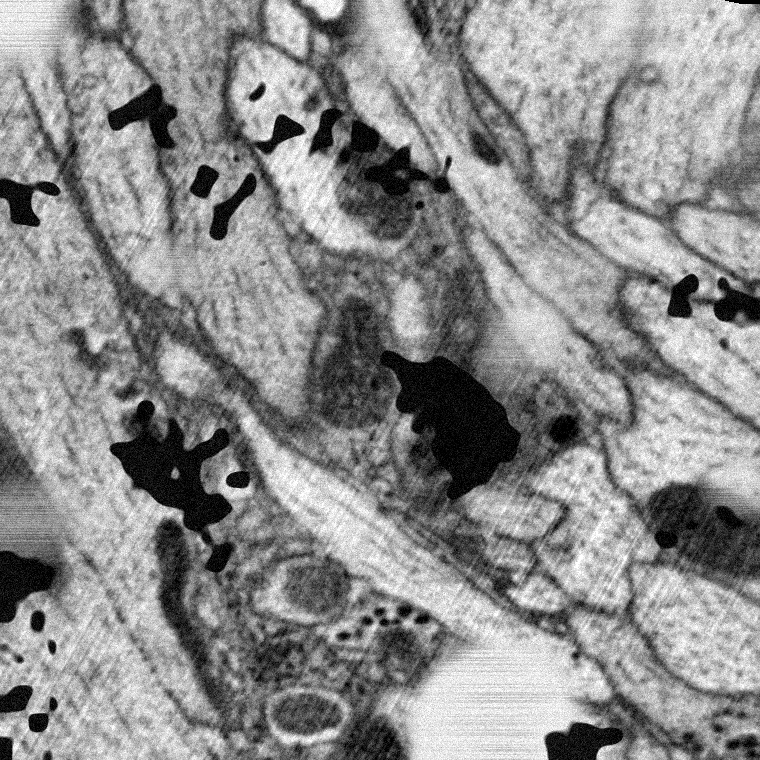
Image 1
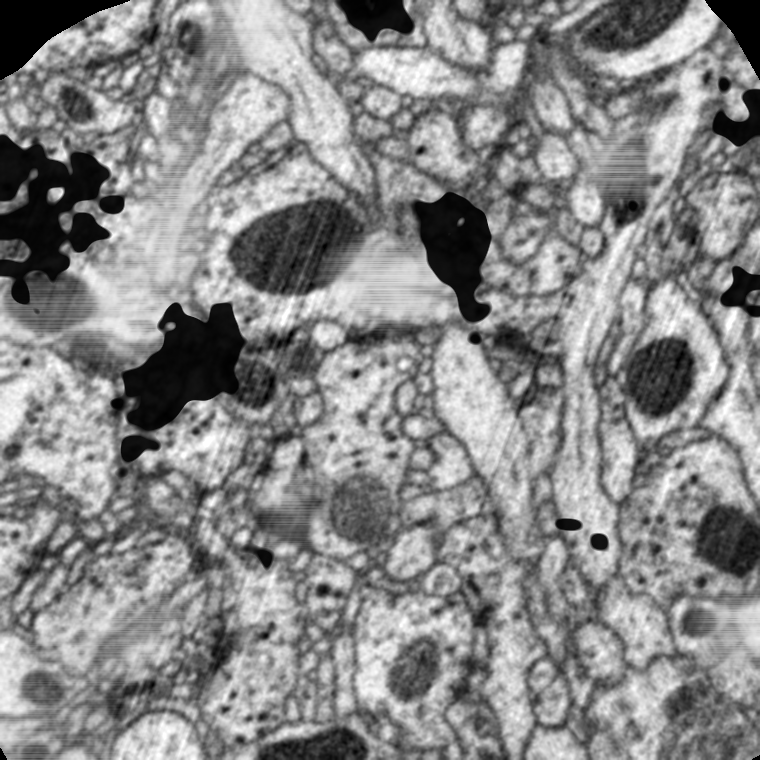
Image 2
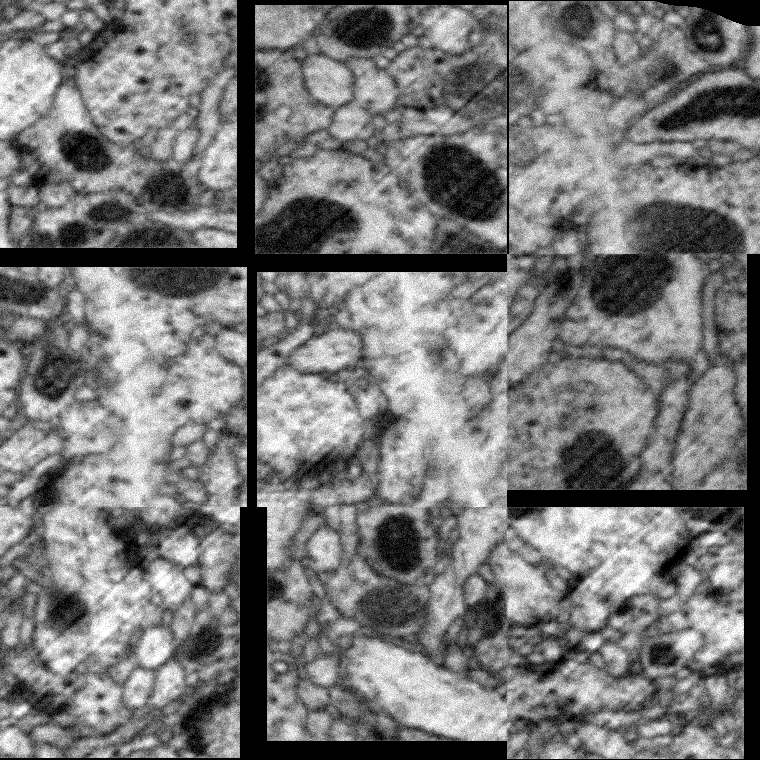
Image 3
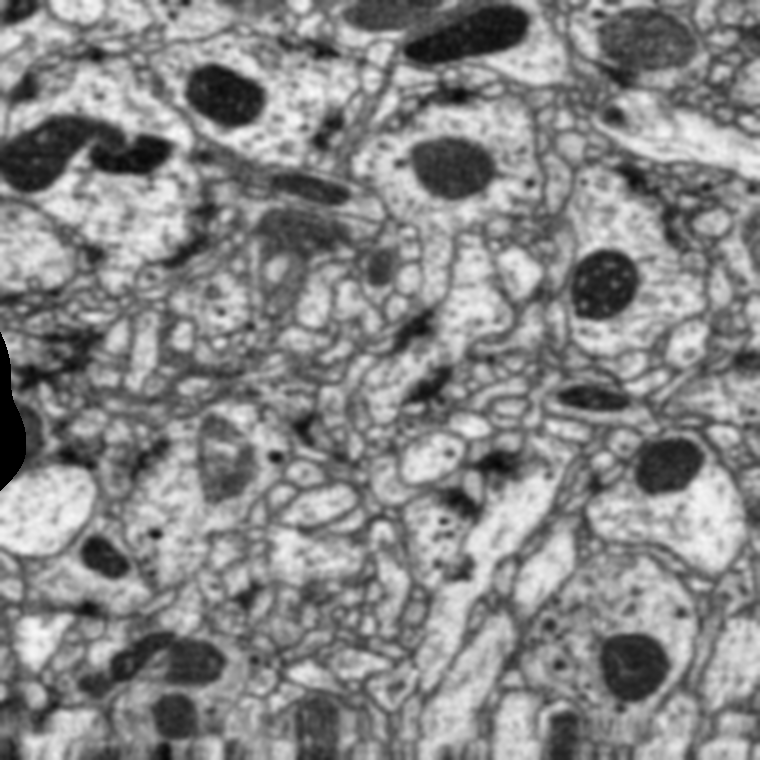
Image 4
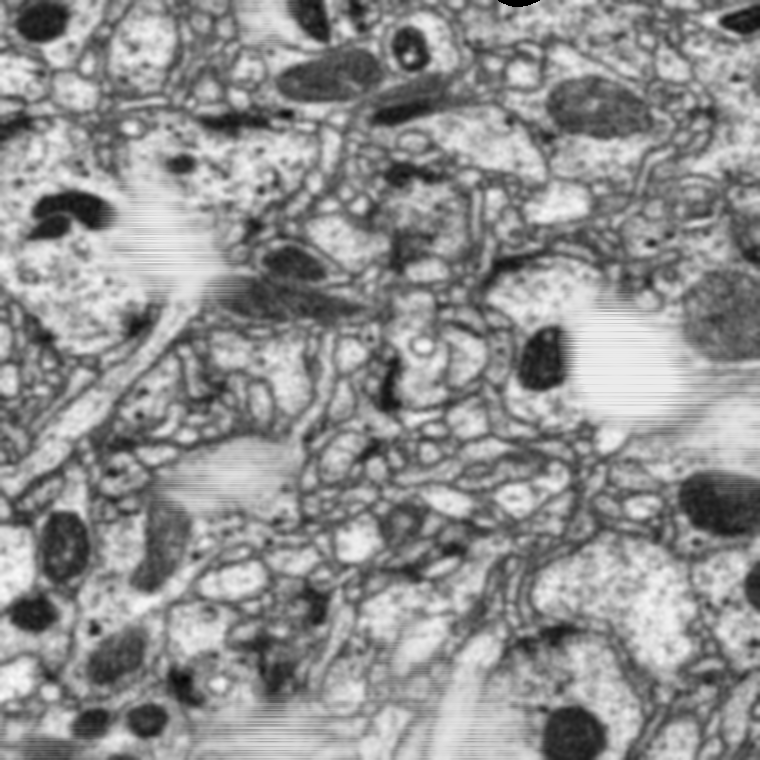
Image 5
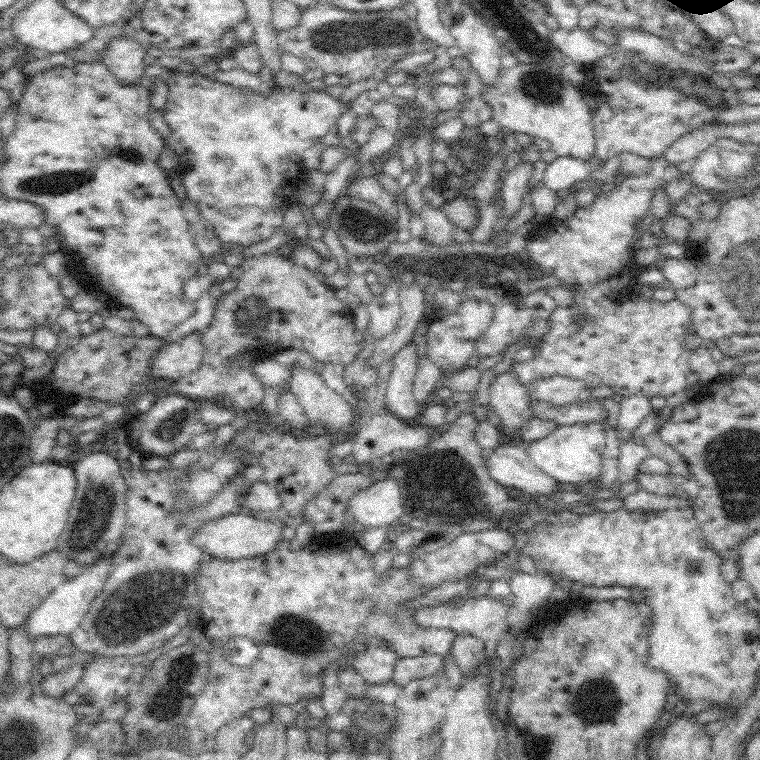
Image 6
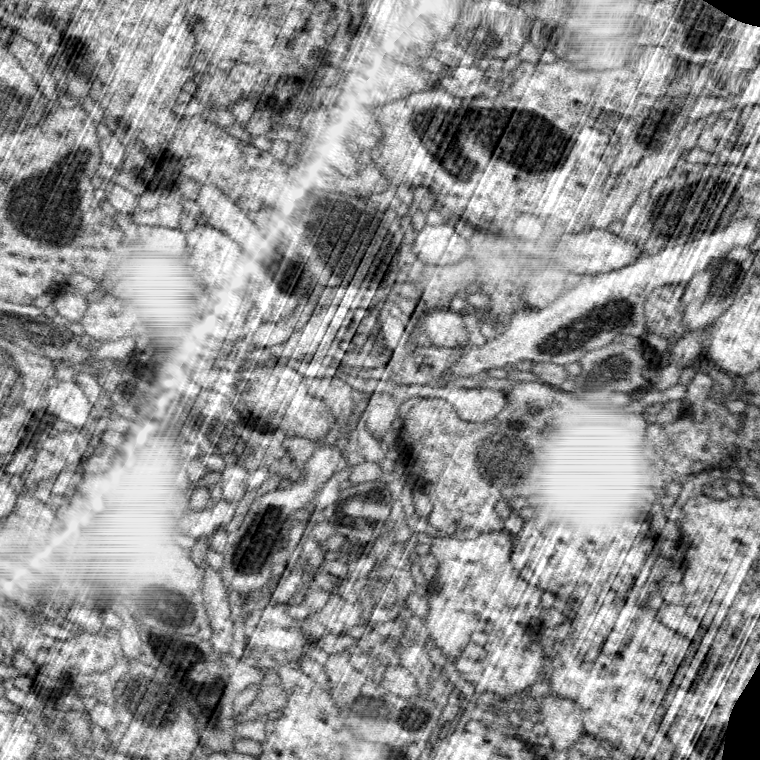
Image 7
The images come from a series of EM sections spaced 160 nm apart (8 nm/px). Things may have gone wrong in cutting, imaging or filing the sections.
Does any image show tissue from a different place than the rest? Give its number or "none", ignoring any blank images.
1

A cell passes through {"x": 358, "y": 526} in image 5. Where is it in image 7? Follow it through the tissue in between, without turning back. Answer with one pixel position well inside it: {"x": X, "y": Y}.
{"x": 440, "y": 244}

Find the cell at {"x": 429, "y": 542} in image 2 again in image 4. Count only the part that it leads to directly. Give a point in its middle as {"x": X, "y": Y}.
{"x": 314, "y": 507}

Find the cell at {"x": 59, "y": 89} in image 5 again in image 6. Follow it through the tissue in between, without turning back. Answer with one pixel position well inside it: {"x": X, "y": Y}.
{"x": 124, "y": 57}

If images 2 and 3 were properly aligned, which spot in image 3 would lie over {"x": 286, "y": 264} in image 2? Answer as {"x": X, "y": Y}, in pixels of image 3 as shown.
{"x": 657, "y": 250}

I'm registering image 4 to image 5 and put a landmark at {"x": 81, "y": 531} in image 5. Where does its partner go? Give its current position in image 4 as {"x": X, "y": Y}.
{"x": 136, "y": 462}

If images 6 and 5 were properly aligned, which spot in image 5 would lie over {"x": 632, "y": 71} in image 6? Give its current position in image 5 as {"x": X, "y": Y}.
{"x": 591, "y": 112}

